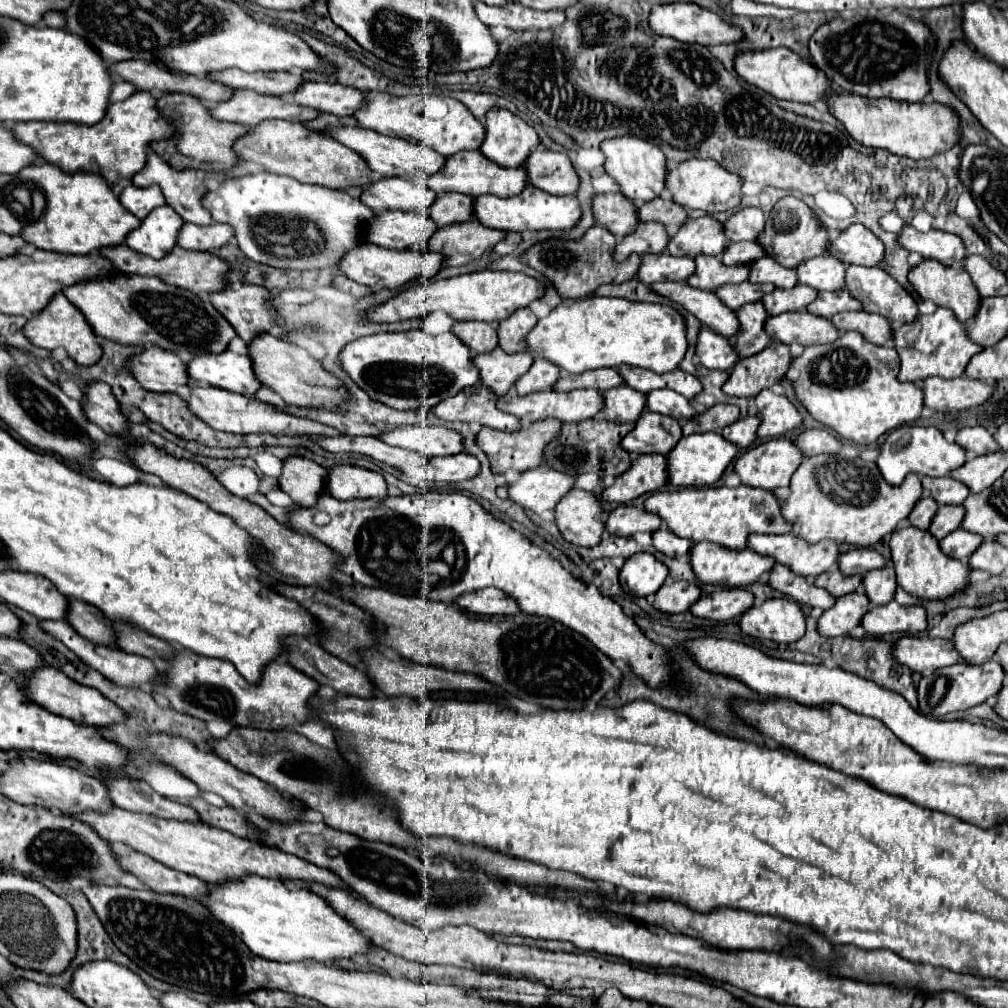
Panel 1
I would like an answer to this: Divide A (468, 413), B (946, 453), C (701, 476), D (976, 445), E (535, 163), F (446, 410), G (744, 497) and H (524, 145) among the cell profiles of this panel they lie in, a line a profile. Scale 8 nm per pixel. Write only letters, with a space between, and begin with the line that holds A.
A F
B
C
D
E
G
H

